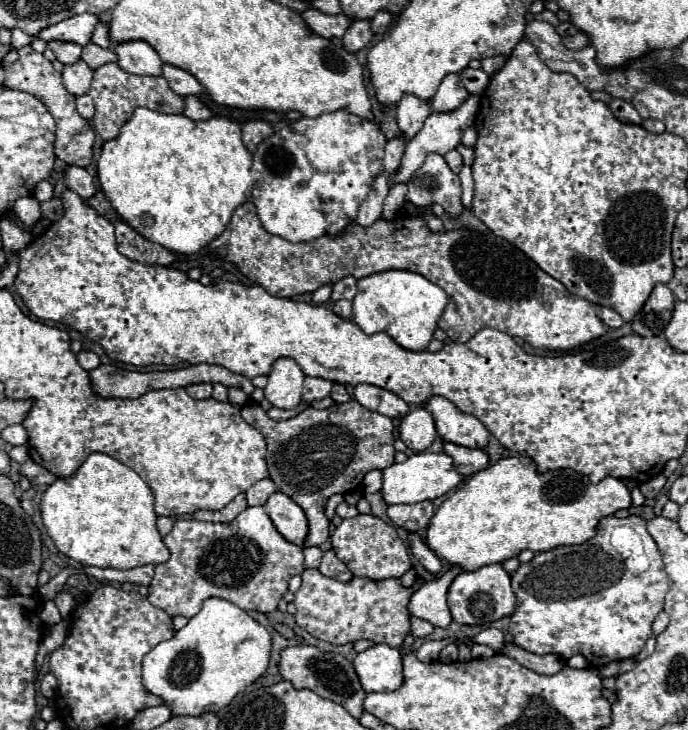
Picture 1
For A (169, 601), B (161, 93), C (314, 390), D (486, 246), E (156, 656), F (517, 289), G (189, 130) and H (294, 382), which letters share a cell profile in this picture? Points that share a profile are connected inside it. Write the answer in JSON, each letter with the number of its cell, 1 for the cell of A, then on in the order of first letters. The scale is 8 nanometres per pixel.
{"A":1,"B":2,"C":3,"D":4,"E":5,"F":4,"G":6,"H":7}

